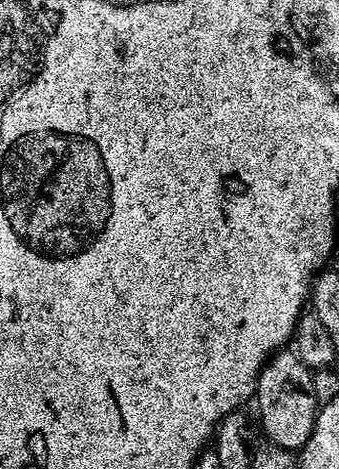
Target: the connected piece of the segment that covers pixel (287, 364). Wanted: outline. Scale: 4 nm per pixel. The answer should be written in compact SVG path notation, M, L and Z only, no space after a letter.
M284 348L268 358L255 385L254 401L259 402L259 418L267 433L264 434L266 441L292 452L302 450L313 432L321 403L313 392L313 372L296 356L294 349Z

